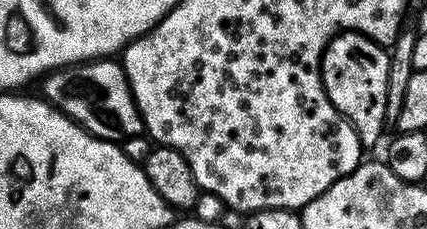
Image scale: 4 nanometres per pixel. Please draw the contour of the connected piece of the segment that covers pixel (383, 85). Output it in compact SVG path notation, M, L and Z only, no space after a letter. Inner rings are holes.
M340 31L324 46L320 55L320 74L327 99L349 120L359 142L367 150L378 142L383 126L387 124L390 60L386 47L355 31Z

